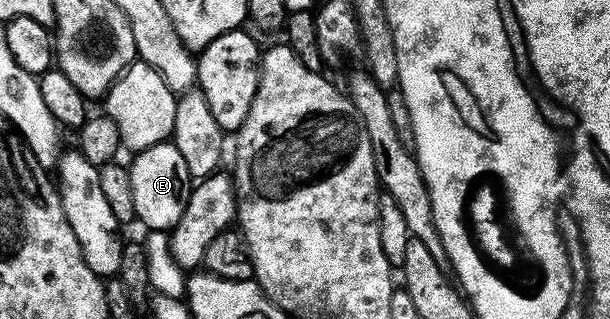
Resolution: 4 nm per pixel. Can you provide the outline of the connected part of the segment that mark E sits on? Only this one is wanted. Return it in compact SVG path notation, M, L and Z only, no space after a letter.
M165 140L139 151L133 158L136 159L130 162L130 169L137 219L141 223L144 221L152 230L171 231L182 216L194 185L192 174L186 168L186 160L182 160L182 152L178 152L171 141Z

